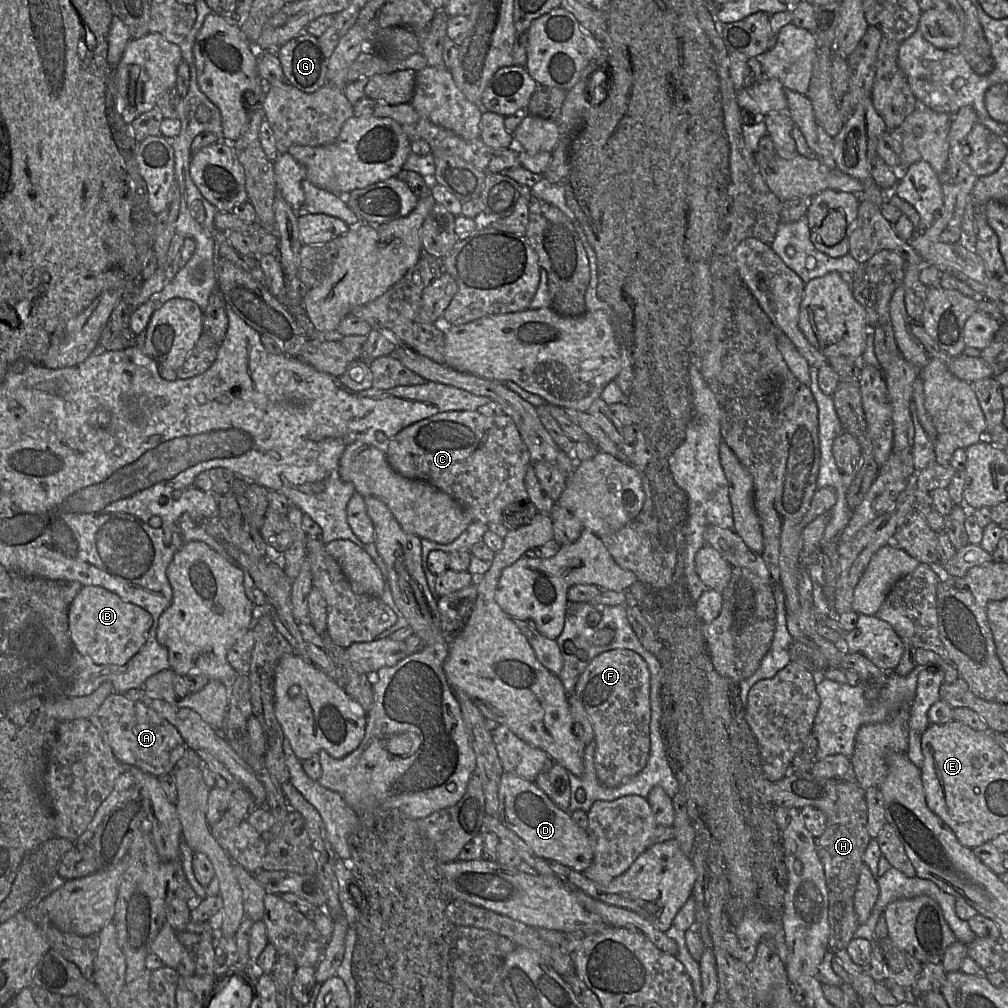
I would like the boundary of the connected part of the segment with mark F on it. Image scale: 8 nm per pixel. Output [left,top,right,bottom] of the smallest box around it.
[575,649,650,787]

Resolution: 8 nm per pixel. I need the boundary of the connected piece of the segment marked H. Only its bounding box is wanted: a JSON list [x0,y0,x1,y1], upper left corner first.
[765,771,875,1001]

